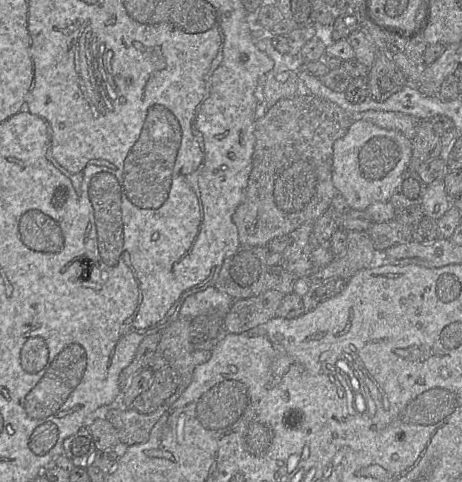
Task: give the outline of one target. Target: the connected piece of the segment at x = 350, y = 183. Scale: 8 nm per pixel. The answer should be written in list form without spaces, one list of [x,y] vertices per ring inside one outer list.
[[[354,121],[348,132],[333,144],[333,185],[350,209],[365,211],[374,202],[389,202],[401,176],[409,169],[411,155],[412,142],[401,133],[367,121]]]

